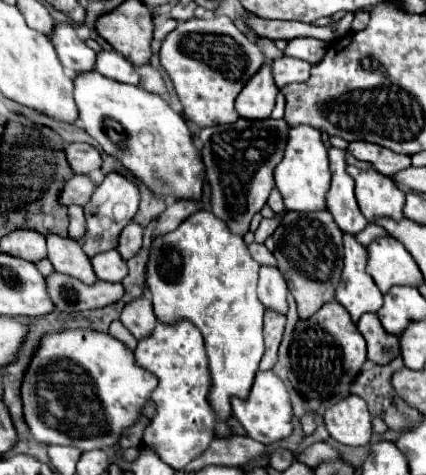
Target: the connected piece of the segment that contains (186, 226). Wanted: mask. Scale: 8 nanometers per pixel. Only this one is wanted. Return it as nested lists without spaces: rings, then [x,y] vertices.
[[[197,211],[189,219],[185,219],[175,231],[155,239],[151,255],[149,255],[149,291],[153,301],[155,317],[167,325],[175,325],[179,319],[189,319],[203,335],[205,351],[209,359],[211,371],[211,391],[209,403],[215,411],[215,437],[231,437],[233,431],[229,427],[231,417],[231,399],[247,399],[249,389],[253,385],[255,373],[259,369],[259,361],[263,357],[263,307],[257,299],[257,273],[259,263],[251,259],[249,249],[243,237],[233,235],[229,227],[217,219],[211,211]]]

